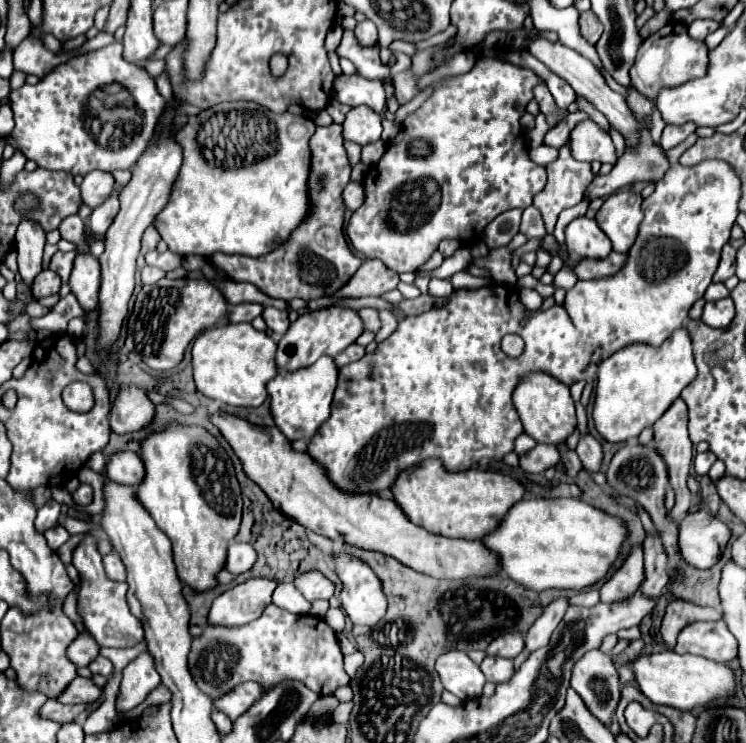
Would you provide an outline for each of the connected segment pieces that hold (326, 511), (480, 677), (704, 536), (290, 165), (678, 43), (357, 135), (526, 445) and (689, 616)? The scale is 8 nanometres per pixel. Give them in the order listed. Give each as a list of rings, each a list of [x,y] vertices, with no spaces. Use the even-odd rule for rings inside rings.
[[[221,409],[209,413],[207,417],[241,459],[247,477],[265,491],[277,511],[301,523],[305,529],[333,541],[343,541],[359,549],[395,557],[403,565],[437,579],[489,577],[497,571],[497,555],[493,555],[493,551],[489,551],[481,541],[449,539],[429,533],[427,529],[413,525],[399,505],[389,499],[381,499],[373,493],[347,493],[337,489],[325,467],[321,467],[305,451],[293,451],[291,441],[285,439],[277,427],[253,425],[241,417],[223,413]]]
[[[447,651],[443,653],[435,669],[441,677],[441,683],[447,691],[457,695],[463,701],[477,699],[483,693],[485,675],[481,673],[479,665],[475,665],[467,653],[463,651]]]
[[[707,511],[687,513],[679,521],[679,553],[687,565],[711,569],[729,541],[729,529]]]
[[[251,101],[221,103],[205,109],[177,133],[183,147],[183,165],[173,185],[173,193],[165,209],[157,215],[155,227],[169,251],[179,255],[211,257],[213,253],[237,253],[259,257],[277,249],[289,231],[309,219],[309,139],[315,123],[303,115],[273,113]],[[265,123],[269,123],[269,139],[265,141]]]
[[[669,21],[665,27],[661,27],[661,31],[657,31],[655,35],[647,37],[641,43],[641,49],[637,51],[635,57],[635,65],[631,67],[633,87],[637,87],[637,91],[643,93],[645,97],[655,99],[661,87],[677,87],[681,83],[687,83],[689,79],[705,75],[705,67],[709,65],[707,53],[709,49],[705,41],[689,37],[685,23]]]
[[[365,105],[353,107],[343,123],[343,137],[359,145],[377,141],[381,137],[381,115]]]
[[[523,433],[515,443],[517,443],[517,445],[515,445],[515,453],[517,453],[517,455],[525,455],[527,451],[531,451],[531,449],[537,445],[537,443],[535,443],[531,437],[527,437],[525,433]]]
[[[671,601],[667,607],[667,613],[663,617],[663,625],[661,625],[661,635],[667,643],[669,649],[675,647],[677,643],[677,635],[683,627],[695,623],[695,621],[715,621],[721,619],[721,611],[713,609],[713,607],[699,607],[699,605],[691,605],[687,601]]]

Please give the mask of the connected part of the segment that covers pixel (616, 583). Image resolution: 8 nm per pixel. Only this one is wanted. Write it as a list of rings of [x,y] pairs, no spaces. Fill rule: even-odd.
[[[635,545],[629,557],[623,561],[623,565],[601,587],[601,601],[603,603],[623,601],[635,593],[641,581],[643,581],[643,547]]]

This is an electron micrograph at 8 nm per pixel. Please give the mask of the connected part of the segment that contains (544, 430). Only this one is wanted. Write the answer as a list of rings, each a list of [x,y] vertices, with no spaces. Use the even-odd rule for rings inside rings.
[[[529,373],[515,389],[513,393],[515,409],[521,417],[523,429],[527,435],[531,435],[537,443],[547,445],[559,445],[565,443],[565,439],[575,431],[577,427],[577,415],[575,405],[569,395],[569,387],[559,383],[547,373]]]

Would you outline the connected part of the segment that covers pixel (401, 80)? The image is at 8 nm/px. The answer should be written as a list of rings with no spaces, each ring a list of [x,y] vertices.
[[[403,71],[403,73],[397,73],[393,77],[393,85],[395,85],[395,97],[397,97],[397,103],[399,105],[405,105],[407,101],[411,101],[415,95],[417,95],[417,87],[415,87],[417,79],[411,75],[411,71]]]

